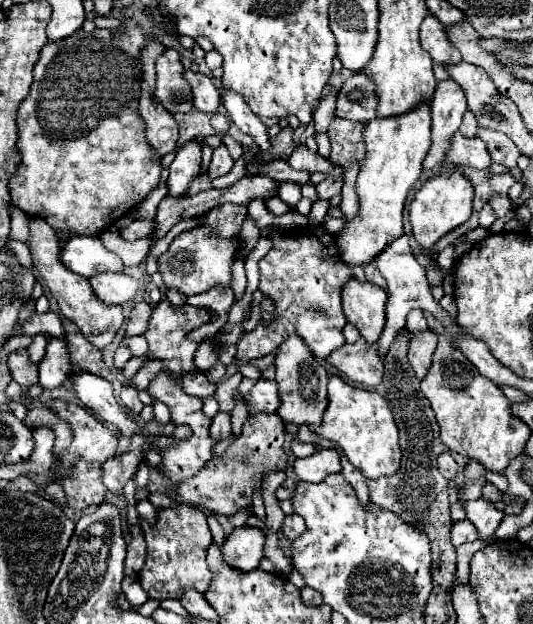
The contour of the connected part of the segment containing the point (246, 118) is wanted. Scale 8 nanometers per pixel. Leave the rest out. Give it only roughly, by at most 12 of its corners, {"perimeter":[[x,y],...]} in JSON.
{"perimeter":[[222,89],[222,105],[242,133],[270,147],[262,121],[242,95]]}

